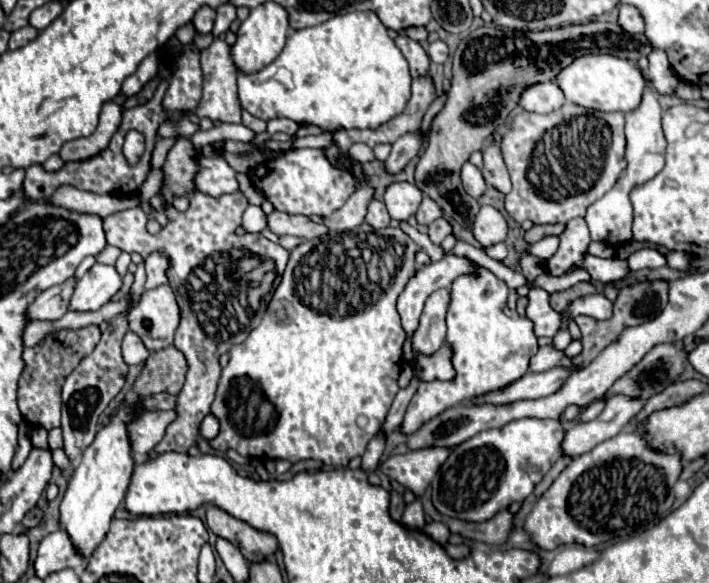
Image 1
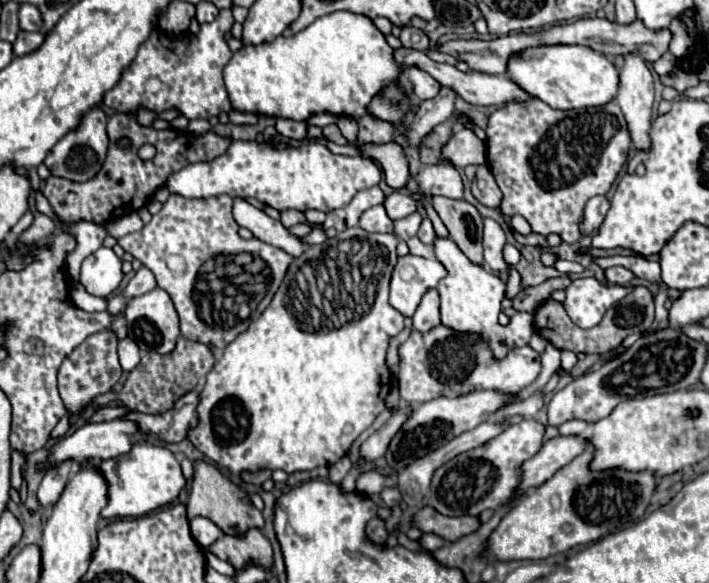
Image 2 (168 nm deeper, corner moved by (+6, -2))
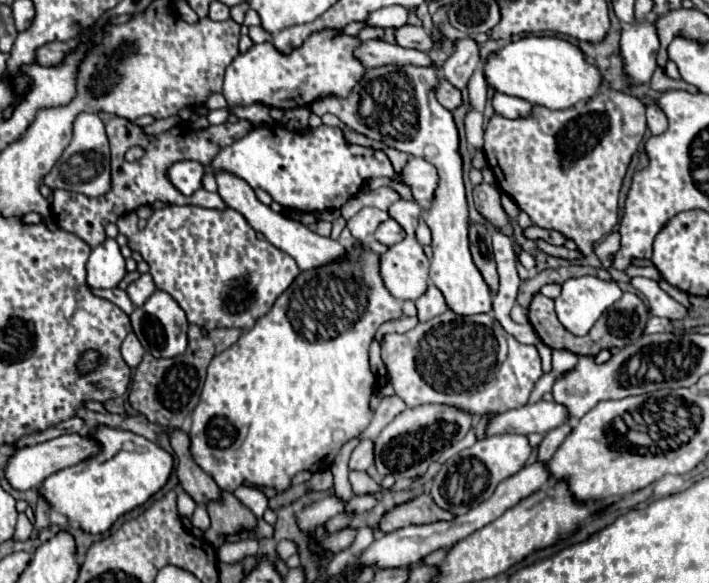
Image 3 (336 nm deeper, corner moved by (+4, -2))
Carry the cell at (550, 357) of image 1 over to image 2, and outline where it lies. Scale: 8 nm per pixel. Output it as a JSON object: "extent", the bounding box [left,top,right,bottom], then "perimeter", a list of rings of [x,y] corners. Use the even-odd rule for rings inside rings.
{"extent":[398,325,540,403],"perimeter":[[[436,325],[426,333],[412,331],[410,337],[398,347],[398,381],[400,397],[410,403],[426,403],[436,397],[456,397],[480,389],[516,395],[522,387],[536,381],[540,373],[540,355],[530,347],[514,347],[502,361],[490,357],[490,347],[474,333],[454,333],[446,325]]]}

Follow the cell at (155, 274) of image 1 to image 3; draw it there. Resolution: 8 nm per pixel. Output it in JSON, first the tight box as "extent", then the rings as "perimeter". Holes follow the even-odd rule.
{"extent":[126,273,156,307],"perimeter":[[[150,273],[140,275],[140,279],[132,281],[132,283],[128,285],[128,289],[126,289],[128,297],[132,299],[132,303],[134,303],[136,307],[140,307],[154,291],[156,291],[156,285],[154,285],[154,279],[152,279]]]}

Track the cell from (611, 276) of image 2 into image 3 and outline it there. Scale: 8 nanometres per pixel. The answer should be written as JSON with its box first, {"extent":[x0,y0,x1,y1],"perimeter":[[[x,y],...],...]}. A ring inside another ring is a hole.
{"extent":[630,277,688,319],"perimeter":[[[632,277],[630,285],[648,299],[648,307],[650,307],[652,315],[666,317],[666,319],[682,319],[682,317],[686,317],[688,311],[678,301],[674,301],[668,293],[664,293],[654,279]]]}

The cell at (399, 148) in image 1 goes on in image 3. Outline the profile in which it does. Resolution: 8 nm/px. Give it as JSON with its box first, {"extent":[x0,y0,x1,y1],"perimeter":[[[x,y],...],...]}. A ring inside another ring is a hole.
{"extent":[442,39,480,89],"perimeter":[[[460,39],[456,43],[456,51],[450,55],[448,61],[442,65],[442,75],[456,87],[456,89],[466,89],[466,83],[474,69],[480,65],[478,59],[478,47],[474,39]]]}

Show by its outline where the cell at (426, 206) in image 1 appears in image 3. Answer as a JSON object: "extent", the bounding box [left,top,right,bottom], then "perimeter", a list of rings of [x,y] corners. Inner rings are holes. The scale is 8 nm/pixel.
{"extent":[374,219,406,247],"perimeter":[[[388,219],[388,221],[384,221],[384,223],[376,229],[374,237],[376,237],[380,243],[384,243],[384,245],[390,247],[390,245],[400,243],[400,241],[406,237],[406,233],[404,233],[404,229],[402,229],[394,219]]]}

